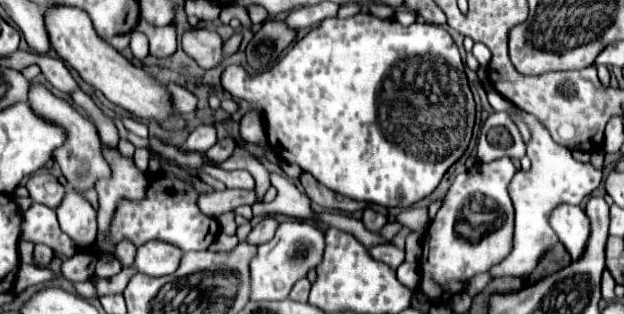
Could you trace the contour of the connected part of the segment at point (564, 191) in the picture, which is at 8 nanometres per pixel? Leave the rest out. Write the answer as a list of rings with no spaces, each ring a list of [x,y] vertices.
[[[514,107],[526,126],[530,128],[531,139],[527,143],[526,155],[531,161],[531,168],[528,172],[518,170],[516,176],[512,178],[508,192],[516,208],[516,230],[514,230],[514,248],[510,256],[506,256],[500,264],[490,268],[492,276],[518,276],[518,278],[528,278],[528,274],[536,268],[540,256],[558,242],[558,236],[552,232],[548,224],[548,212],[556,208],[556,204],[580,204],[584,196],[592,194],[592,190],[598,188],[602,180],[602,170],[596,170],[592,164],[576,162],[570,154],[568,148],[556,144],[542,126],[542,122],[524,110]]]

